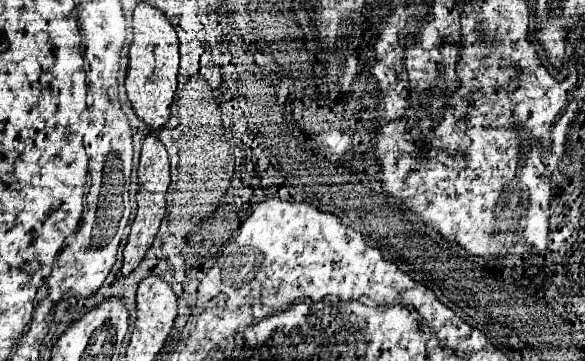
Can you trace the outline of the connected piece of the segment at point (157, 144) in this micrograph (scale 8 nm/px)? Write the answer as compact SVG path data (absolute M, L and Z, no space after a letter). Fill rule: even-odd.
M151 133L143 141L141 161L139 161L137 175L139 175L137 215L135 215L135 221L131 225L131 233L129 233L129 239L127 239L127 245L125 245L121 275L131 273L141 263L141 259L145 257L147 249L151 247L151 243L153 243L153 239L155 239L155 235L159 231L161 219L165 215L165 193L167 193L167 187L169 187L169 181L171 181L171 175L169 175L169 155L167 155L167 149L163 147L163 143L155 135L151 135Z

